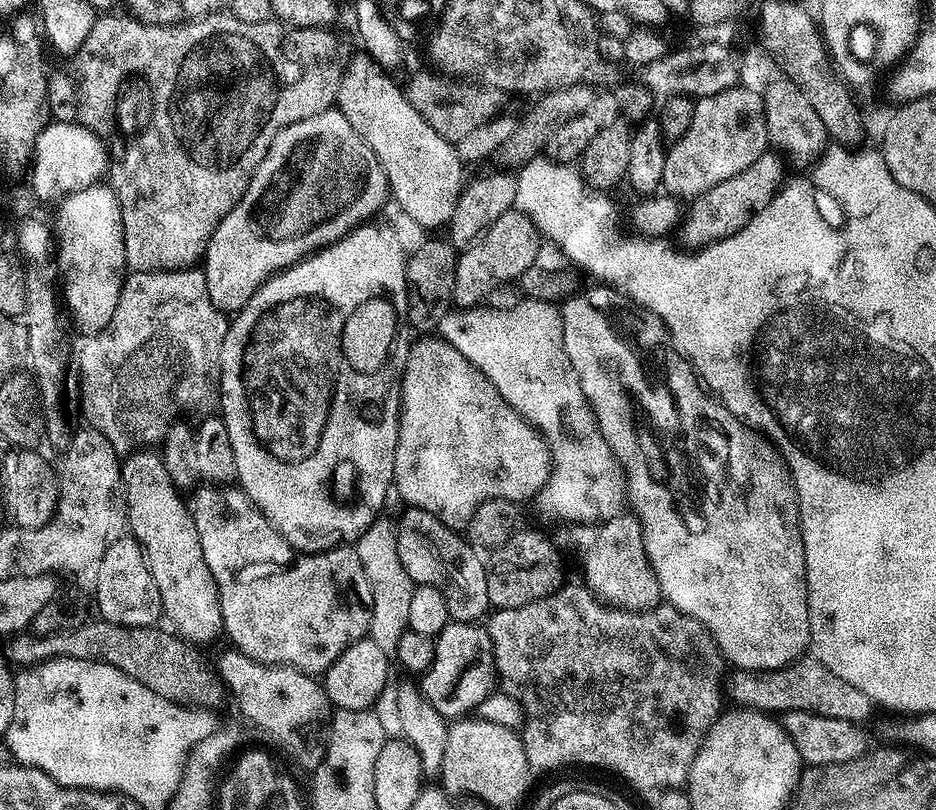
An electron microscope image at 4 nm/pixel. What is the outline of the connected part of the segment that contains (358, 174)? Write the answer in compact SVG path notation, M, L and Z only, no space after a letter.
M333 106L310 118L302 118L302 122L286 126L274 142L270 142L270 150L266 150L266 158L262 158L254 170L242 198L234 210L222 218L210 238L202 257L210 302L225 314L241 312L270 277L285 272L312 253L347 236L353 228L371 221L368 219L389 200L388 179L374 150L370 150L354 126L346 122L339 107Z

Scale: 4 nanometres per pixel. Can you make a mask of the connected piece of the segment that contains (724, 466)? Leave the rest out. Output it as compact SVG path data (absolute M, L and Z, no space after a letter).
M604 286L606 288L590 288L586 292L580 293L578 296L572 296L563 301L559 305L559 312L561 320L564 323L562 326L562 334L565 336L565 350L566 354L569 355L570 366L576 371L576 376L580 379L580 385L582 386L582 394L587 398L588 405L591 406L592 412L596 415L597 424L600 427L601 434L609 444L610 450L616 456L617 462L620 464L620 469L624 475L624 490L626 493L626 504L630 509L631 515L635 516L636 521L640 524L642 530L642 538L644 539L644 550L648 555L648 562L652 567L654 574L656 575L658 586L660 587L660 595L669 604L673 604L682 614L686 614L690 618L698 621L712 636L713 643L716 644L716 648L721 654L721 657L725 661L728 660L732 663L731 667L736 670L743 670L746 672L761 672L762 670L774 670L775 668L781 668L786 666L791 660L798 660L801 656L805 655L810 648L810 618L808 617L808 583L806 582L806 554L804 553L804 547L802 546L802 534L800 533L800 503L796 501L796 487L792 481L792 473L788 471L788 466L784 462L784 457L780 455L779 448L776 447L773 441L769 440L767 436L761 434L756 428L749 426L740 417L736 416L721 401L717 398L705 385L702 383L700 376L696 368L693 367L688 357L672 343L668 335L668 327L666 327L660 319L653 314L653 312L647 311L635 304L628 299L627 296L620 292L613 290L611 287Z

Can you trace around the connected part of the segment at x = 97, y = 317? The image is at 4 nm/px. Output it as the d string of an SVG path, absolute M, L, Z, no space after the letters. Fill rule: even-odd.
M100 182L91 188L82 188L65 195L60 202L60 209L56 212L56 234L54 230L54 264L58 269L62 304L68 307L73 322L84 334L100 332L110 322L110 318L114 318L114 310L124 291L126 279L120 203L111 187Z

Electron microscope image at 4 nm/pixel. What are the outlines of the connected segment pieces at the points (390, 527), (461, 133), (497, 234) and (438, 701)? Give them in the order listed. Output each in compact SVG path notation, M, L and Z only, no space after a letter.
M378 518L363 532L356 542L356 549L371 586L372 618L368 636L390 656L395 653L400 637L408 629L407 615L415 584L398 557L395 525L384 519Z
M422 72L414 77L406 85L406 95L408 101L422 114L430 126L442 134L442 138L456 141L470 134L470 130L478 130L478 126L488 124L501 115L500 100L502 94L496 88L485 88L483 86L473 86L468 82L457 82L452 78L443 78L436 74L431 76L428 72Z
M513 210L502 214L502 218L491 224L479 240L473 240L459 253L454 274L453 301L461 309L473 308L487 301L494 286L519 281L523 272L537 263L540 240L542 241L542 233L527 213Z
M449 622L435 637L434 662L422 674L424 681L418 687L428 699L428 704L445 718L464 718L494 690L497 683L496 659L492 656L492 640L487 627L479 623L458 624Z

